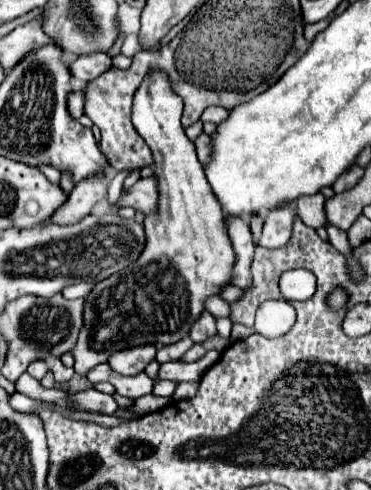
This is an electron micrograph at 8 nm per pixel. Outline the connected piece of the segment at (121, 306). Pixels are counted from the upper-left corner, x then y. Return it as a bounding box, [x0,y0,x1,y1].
[74,72,234,376]

